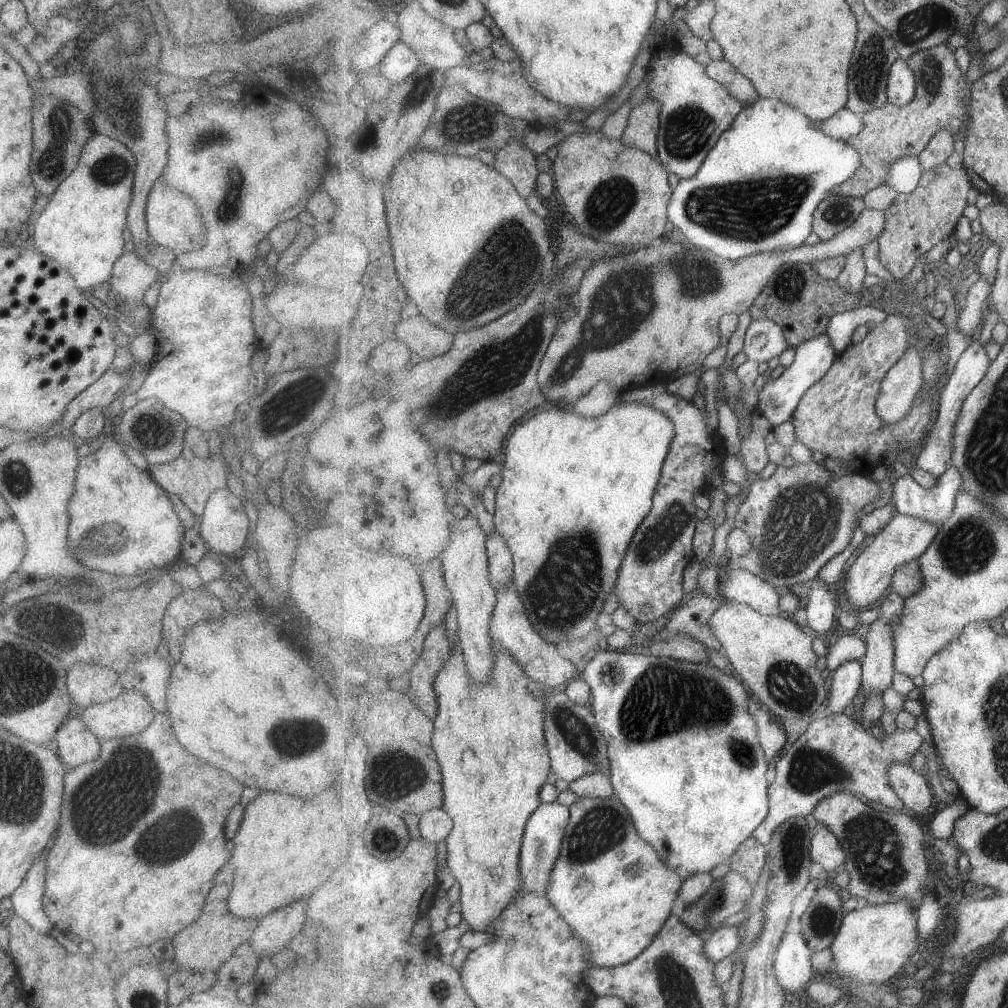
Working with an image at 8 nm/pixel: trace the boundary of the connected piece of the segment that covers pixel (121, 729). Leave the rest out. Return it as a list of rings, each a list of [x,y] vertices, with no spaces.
[[[123,692],[119,698],[103,704],[82,707],[79,718],[97,738],[135,736],[153,720],[153,708],[141,694]]]

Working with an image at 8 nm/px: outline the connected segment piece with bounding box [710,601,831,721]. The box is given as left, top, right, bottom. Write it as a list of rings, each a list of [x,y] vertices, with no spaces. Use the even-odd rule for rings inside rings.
[[[725,601],[715,611],[710,625],[713,634],[722,642],[722,648],[731,662],[733,670],[749,688],[753,696],[763,702],[781,721],[798,721],[819,710],[819,706],[829,698],[831,689],[825,686],[821,671],[817,668],[817,654],[813,650],[813,636],[805,634],[801,627],[789,616],[772,617],[761,614],[751,605],[735,601]]]

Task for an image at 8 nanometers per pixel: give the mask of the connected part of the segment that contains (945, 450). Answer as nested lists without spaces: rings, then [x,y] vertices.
[[[978,337],[971,339],[971,344],[964,350],[960,356],[953,374],[948,383],[944,386],[944,391],[940,394],[938,402],[938,417],[929,431],[928,438],[916,459],[916,466],[930,472],[937,479],[949,470],[952,452],[954,449],[954,430],[958,421],[959,413],[962,411],[964,400],[967,400],[971,391],[982,381],[991,366],[991,358],[985,352],[985,346],[978,342]]]

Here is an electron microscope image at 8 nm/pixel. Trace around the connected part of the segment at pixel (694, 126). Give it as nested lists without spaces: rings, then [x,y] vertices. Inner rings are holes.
[[[668,40],[652,55],[651,61],[649,62],[649,69],[646,74],[646,78],[650,80],[648,82],[647,88],[649,88],[648,94],[653,99],[656,99],[660,102],[660,131],[658,132],[658,152],[659,152],[659,161],[663,164],[665,169],[671,174],[676,174],[680,179],[688,179],[694,177],[695,174],[699,172],[699,169],[702,168],[703,163],[706,161],[706,158],[710,156],[711,150],[714,149],[714,146],[718,144],[719,139],[722,134],[726,132],[727,129],[731,128],[731,125],[734,124],[736,119],[740,116],[743,109],[747,108],[741,99],[735,98],[732,95],[732,92],[726,87],[723,86],[723,83],[717,82],[715,79],[712,79],[708,72],[707,67],[695,60],[693,56],[685,54],[681,49],[675,50],[675,47],[672,45],[671,41]]]

